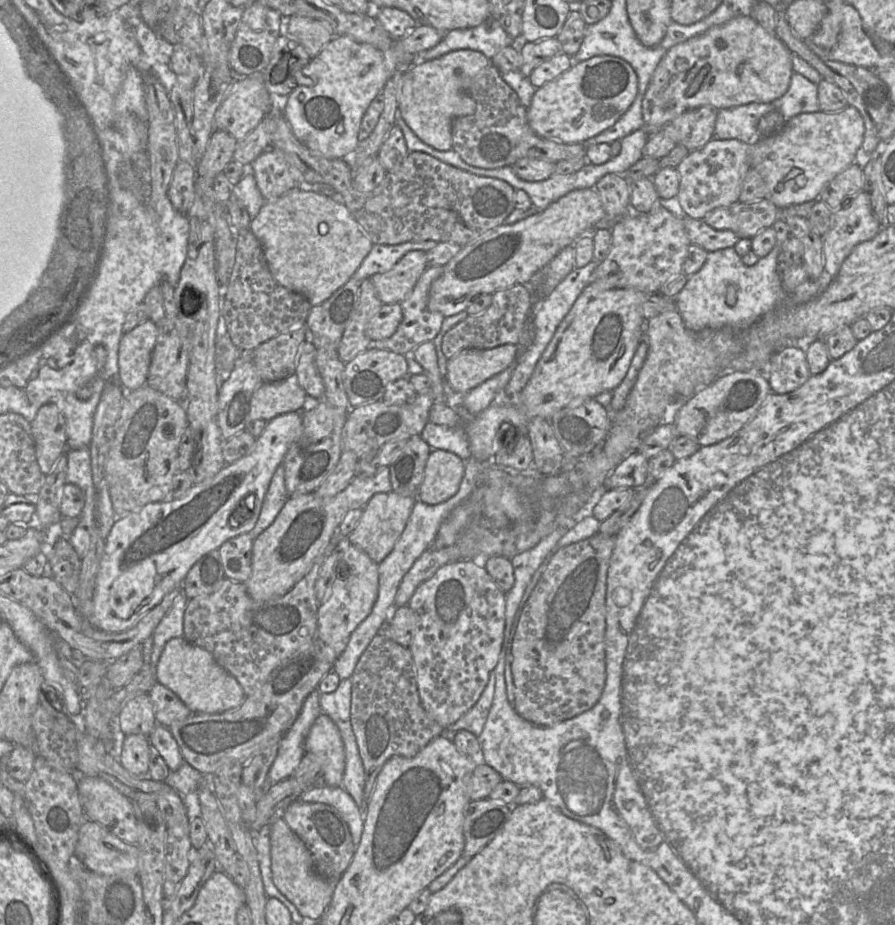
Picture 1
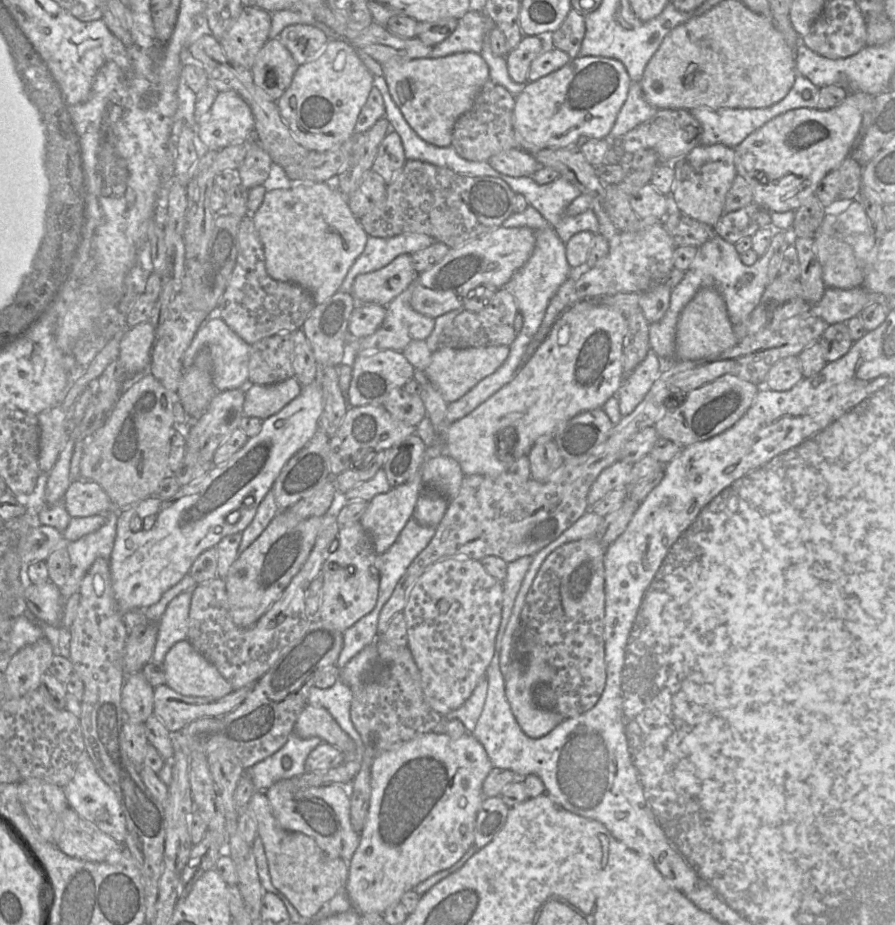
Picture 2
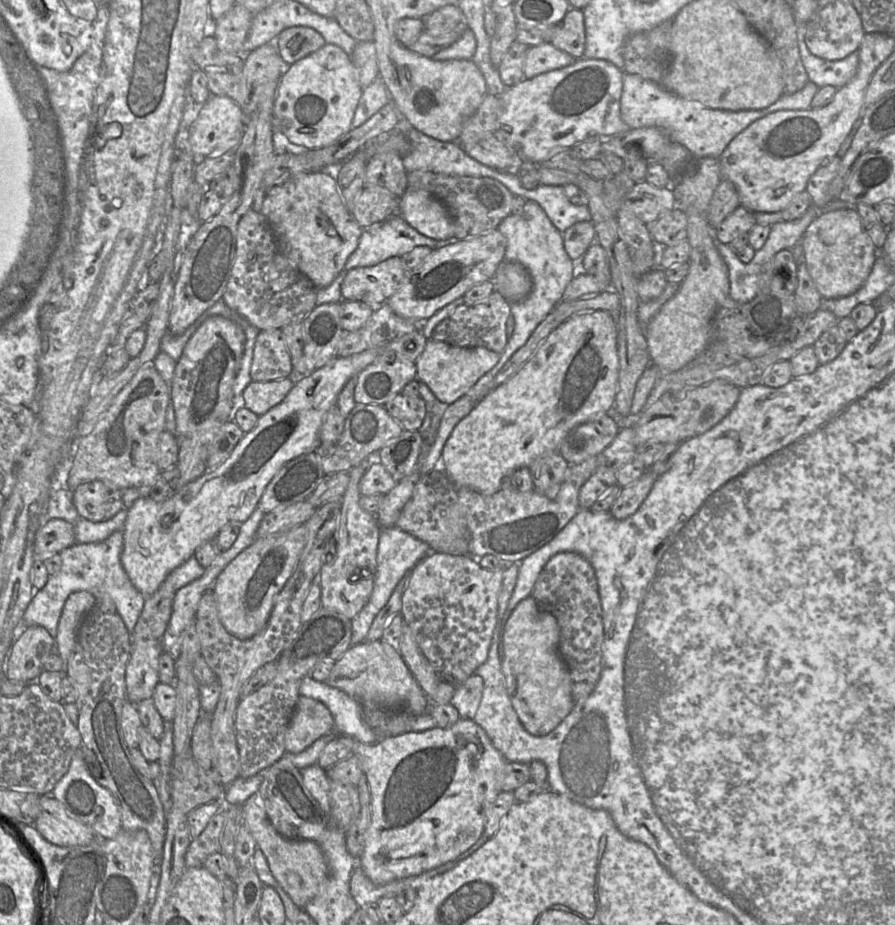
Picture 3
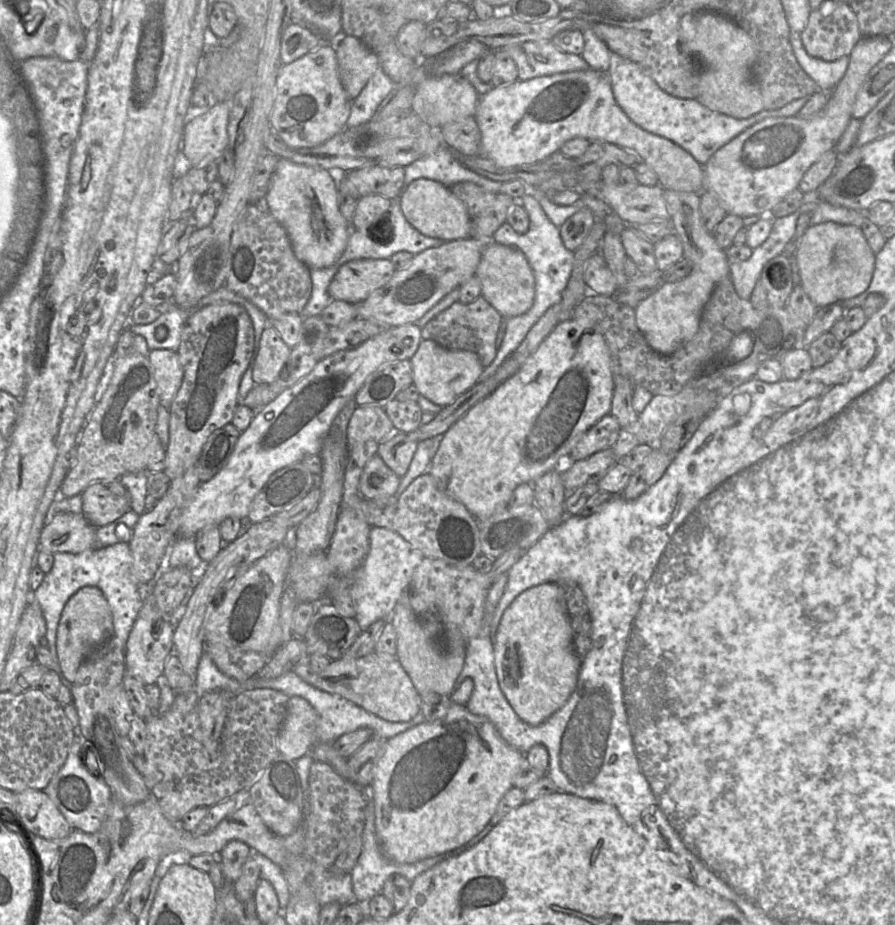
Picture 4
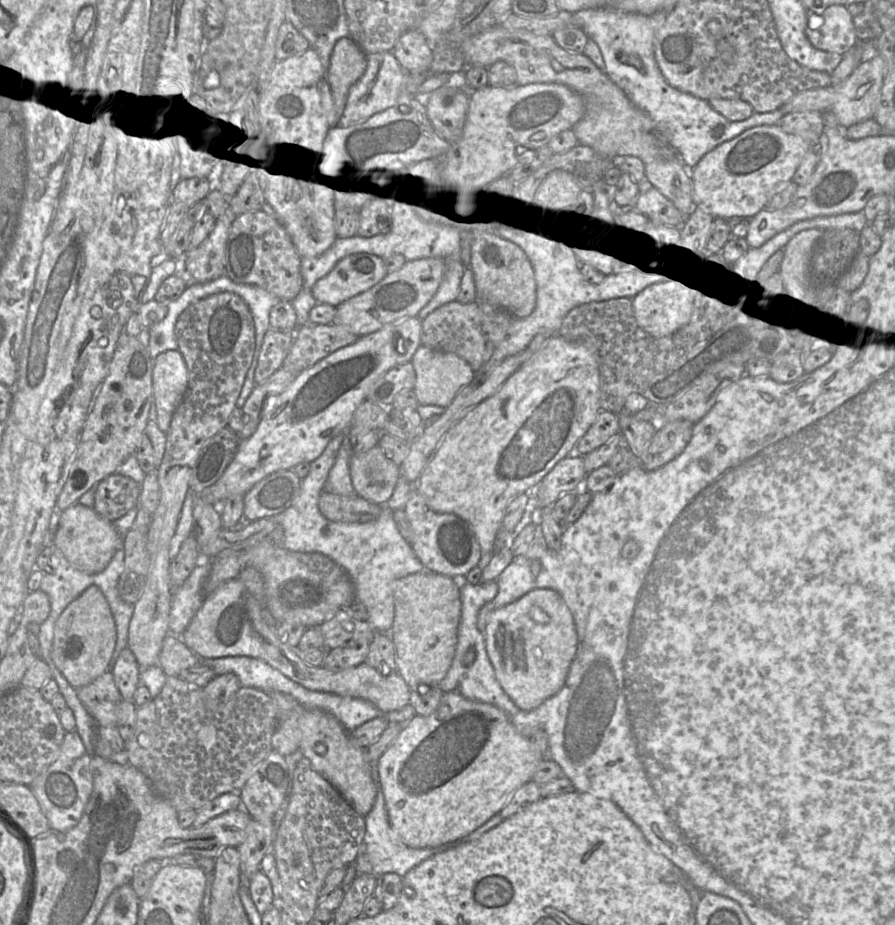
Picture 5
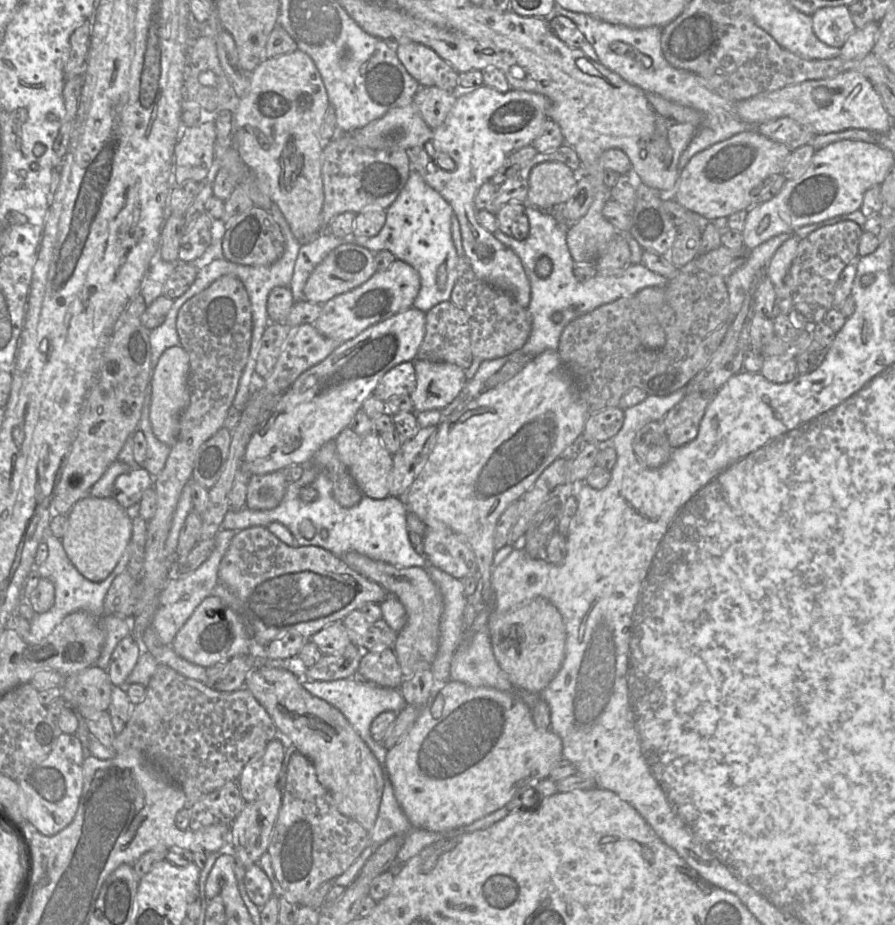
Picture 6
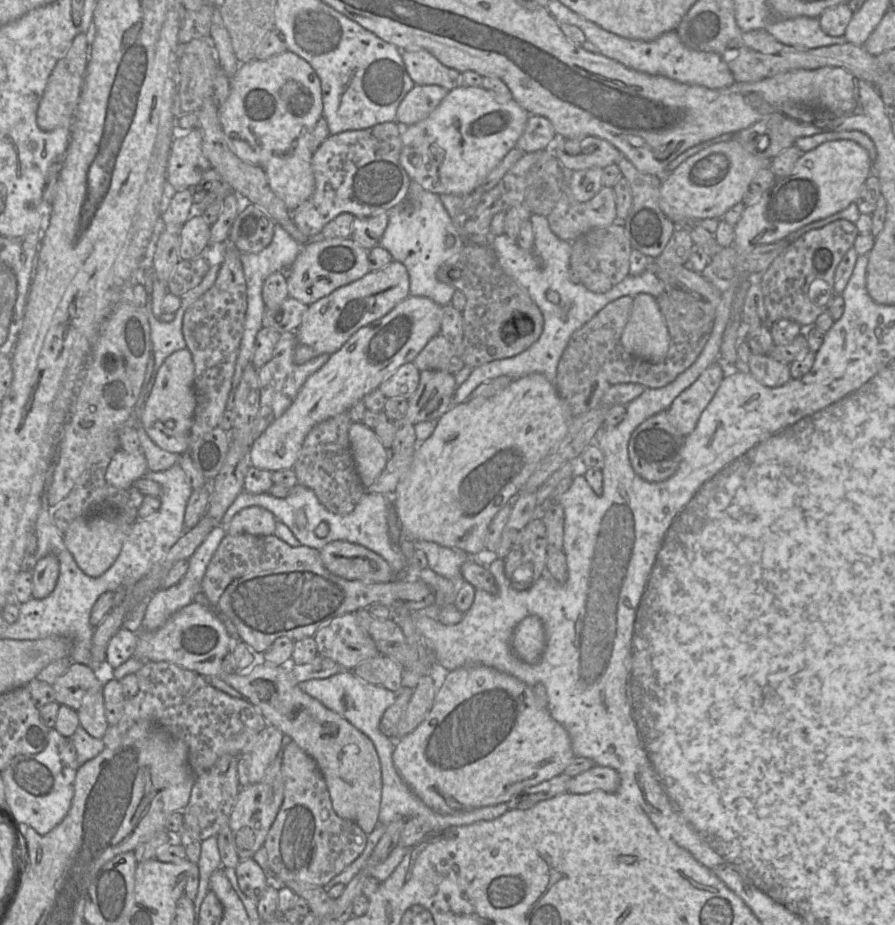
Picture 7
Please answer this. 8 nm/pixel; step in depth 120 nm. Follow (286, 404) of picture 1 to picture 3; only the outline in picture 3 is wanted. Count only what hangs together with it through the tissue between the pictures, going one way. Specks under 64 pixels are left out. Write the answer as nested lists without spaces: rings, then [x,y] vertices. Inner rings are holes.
[[[294,378],[251,381],[241,395],[241,404],[258,416],[282,402],[295,384]]]

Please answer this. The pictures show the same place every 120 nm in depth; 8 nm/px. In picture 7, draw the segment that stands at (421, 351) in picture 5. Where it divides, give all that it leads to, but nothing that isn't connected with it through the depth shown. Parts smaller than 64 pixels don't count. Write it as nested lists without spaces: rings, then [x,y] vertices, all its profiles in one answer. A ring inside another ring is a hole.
[[[420,371],[419,385],[408,398],[405,418],[412,424],[439,419],[453,404],[457,385],[454,374],[438,371]]]

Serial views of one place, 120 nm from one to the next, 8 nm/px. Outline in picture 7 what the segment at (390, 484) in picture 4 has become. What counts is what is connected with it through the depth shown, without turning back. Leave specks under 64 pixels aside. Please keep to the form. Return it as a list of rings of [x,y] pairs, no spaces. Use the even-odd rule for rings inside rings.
[[[352,422],[348,437],[357,473],[366,489],[384,470],[390,451],[384,448],[374,430],[363,423]]]

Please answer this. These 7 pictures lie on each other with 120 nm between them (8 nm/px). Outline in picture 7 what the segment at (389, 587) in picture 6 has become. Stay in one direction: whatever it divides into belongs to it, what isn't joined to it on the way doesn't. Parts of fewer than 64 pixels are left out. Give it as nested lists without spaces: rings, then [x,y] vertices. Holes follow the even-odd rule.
[[[332,541],[320,550],[320,557],[329,572],[346,580],[386,583],[397,578],[385,559],[358,544]]]

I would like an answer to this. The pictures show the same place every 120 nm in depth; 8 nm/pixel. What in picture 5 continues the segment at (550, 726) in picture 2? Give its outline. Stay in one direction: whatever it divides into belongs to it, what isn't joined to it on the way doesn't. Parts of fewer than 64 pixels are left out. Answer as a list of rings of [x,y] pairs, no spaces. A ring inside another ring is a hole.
[[[549,588],[534,589],[515,602],[495,609],[488,618],[486,650],[502,689],[523,711],[532,711],[564,685],[577,652],[572,613],[563,598]]]

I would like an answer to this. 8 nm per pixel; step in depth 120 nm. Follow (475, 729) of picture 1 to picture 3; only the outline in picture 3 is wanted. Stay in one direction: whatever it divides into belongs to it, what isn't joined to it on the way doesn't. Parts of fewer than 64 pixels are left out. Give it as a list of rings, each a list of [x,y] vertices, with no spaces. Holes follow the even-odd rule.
[[[471,675],[463,684],[455,689],[450,704],[455,707],[460,717],[473,720],[479,708],[484,688],[481,676]]]

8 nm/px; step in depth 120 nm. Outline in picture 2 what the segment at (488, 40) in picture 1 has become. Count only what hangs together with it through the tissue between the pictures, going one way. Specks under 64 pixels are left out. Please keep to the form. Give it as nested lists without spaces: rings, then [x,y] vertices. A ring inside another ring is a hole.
[[[469,10],[458,20],[454,32],[447,39],[433,47],[428,58],[440,58],[461,52],[480,54],[485,35],[489,33],[490,36],[492,26],[484,10]]]

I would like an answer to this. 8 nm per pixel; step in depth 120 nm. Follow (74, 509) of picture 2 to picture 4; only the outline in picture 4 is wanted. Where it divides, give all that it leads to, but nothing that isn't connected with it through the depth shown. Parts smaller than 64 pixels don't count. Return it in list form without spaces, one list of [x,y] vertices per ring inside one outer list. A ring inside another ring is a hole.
[[[119,479],[94,481],[81,497],[82,515],[94,527],[108,525],[131,509],[130,494]]]

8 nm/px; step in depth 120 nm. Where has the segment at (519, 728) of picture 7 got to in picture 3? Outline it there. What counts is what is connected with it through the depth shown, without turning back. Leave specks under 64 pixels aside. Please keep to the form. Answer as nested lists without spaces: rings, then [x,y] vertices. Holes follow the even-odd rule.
[[[460,719],[448,728],[435,727],[421,732],[408,732],[395,737],[379,739],[375,744],[363,744],[353,739],[352,755],[356,756],[367,780],[371,795],[371,821],[367,829],[363,851],[357,859],[364,874],[375,884],[383,885],[395,880],[419,875],[455,860],[472,847],[484,834],[487,810],[494,802],[500,790],[502,774],[507,760],[493,746],[490,739],[473,720]]]

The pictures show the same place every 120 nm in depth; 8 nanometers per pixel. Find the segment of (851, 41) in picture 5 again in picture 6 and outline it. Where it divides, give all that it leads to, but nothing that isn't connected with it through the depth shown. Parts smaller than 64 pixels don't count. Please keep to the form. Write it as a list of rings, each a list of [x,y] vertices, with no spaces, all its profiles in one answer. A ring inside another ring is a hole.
[[[847,5],[820,8],[811,17],[814,34],[820,41],[831,47],[841,48],[847,37],[857,29]]]

